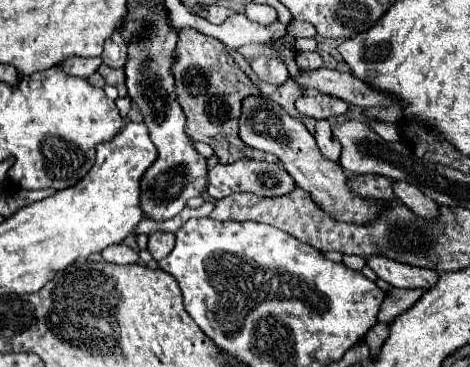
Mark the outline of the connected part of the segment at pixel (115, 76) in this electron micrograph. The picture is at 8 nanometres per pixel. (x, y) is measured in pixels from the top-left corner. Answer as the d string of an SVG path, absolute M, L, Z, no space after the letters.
M101 64L99 74L105 78L107 84L111 84L111 86L115 86L115 88L119 90L119 96L121 96L121 98L127 96L127 88L125 88L125 72L123 72L123 68L111 68L111 66L107 66L107 64Z

